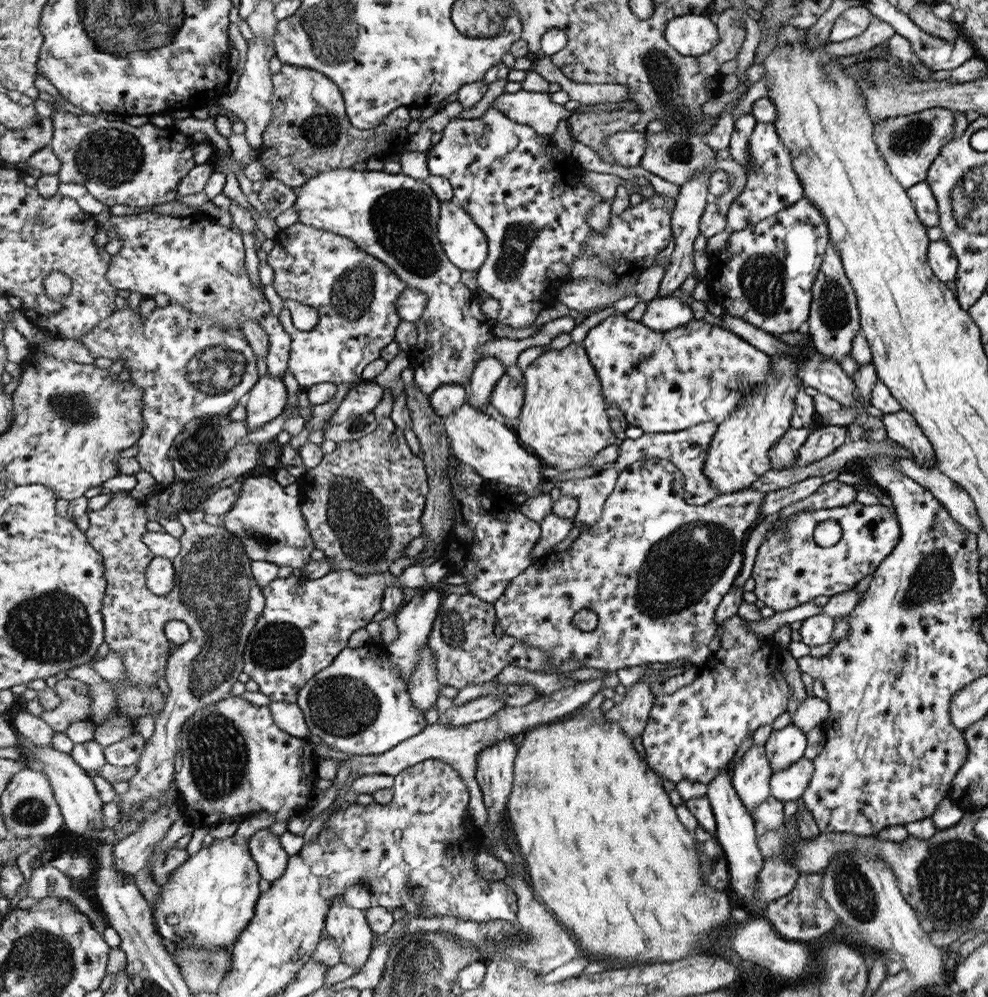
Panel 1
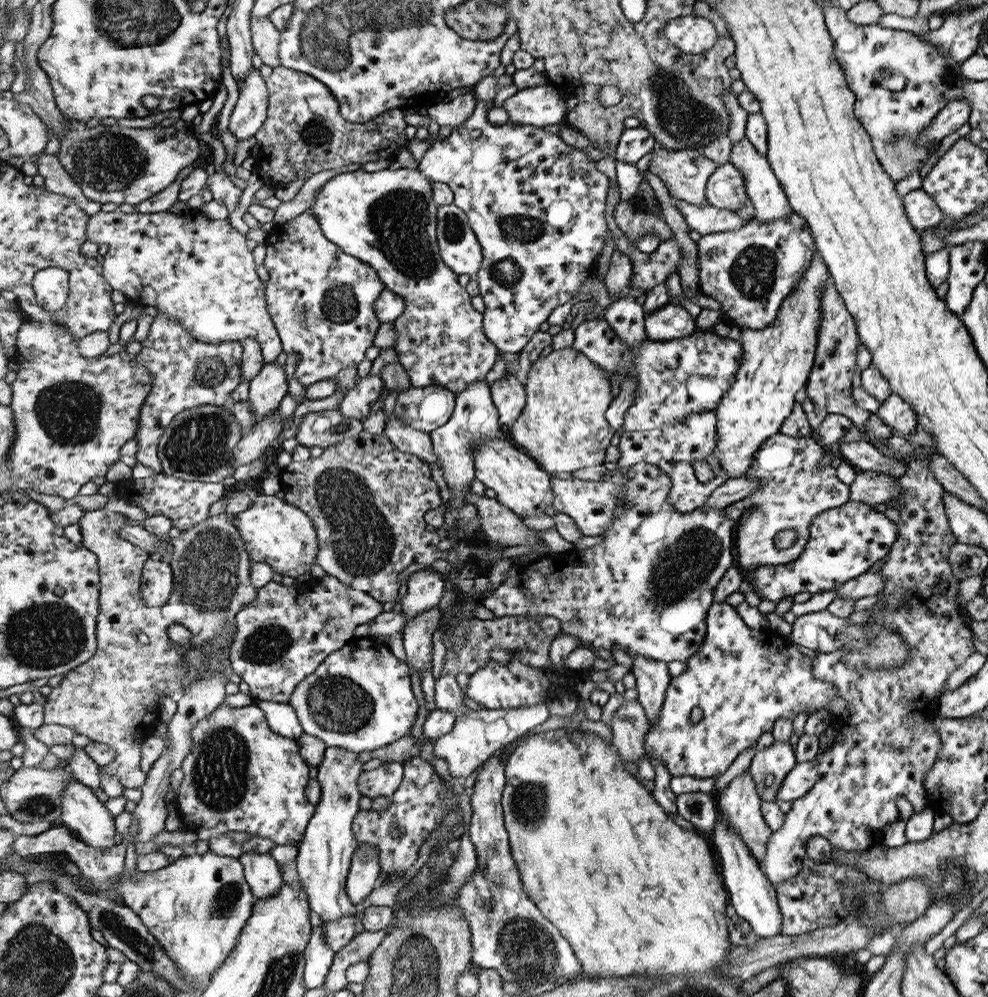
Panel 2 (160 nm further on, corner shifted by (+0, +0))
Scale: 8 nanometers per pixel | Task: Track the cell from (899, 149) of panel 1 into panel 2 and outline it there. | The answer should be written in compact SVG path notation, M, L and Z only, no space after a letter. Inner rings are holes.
M958 99L947 102L947 107L936 116L930 127L925 128L915 143L917 145L931 145L932 142L939 144L948 134L956 132L958 128L970 121L972 108L966 99Z

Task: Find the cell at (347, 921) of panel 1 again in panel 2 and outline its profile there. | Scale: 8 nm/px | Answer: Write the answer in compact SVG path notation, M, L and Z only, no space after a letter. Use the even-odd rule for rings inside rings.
M326 747L325 759L317 765L321 795L316 804L316 812L307 824L307 834L303 835L298 846L296 870L307 892L309 907L321 916L324 923L350 915L355 918L356 904L347 895L346 884L352 855L358 846L354 820L361 811L358 802L362 791L358 782L359 776L363 774L362 765L358 754L340 747Z

